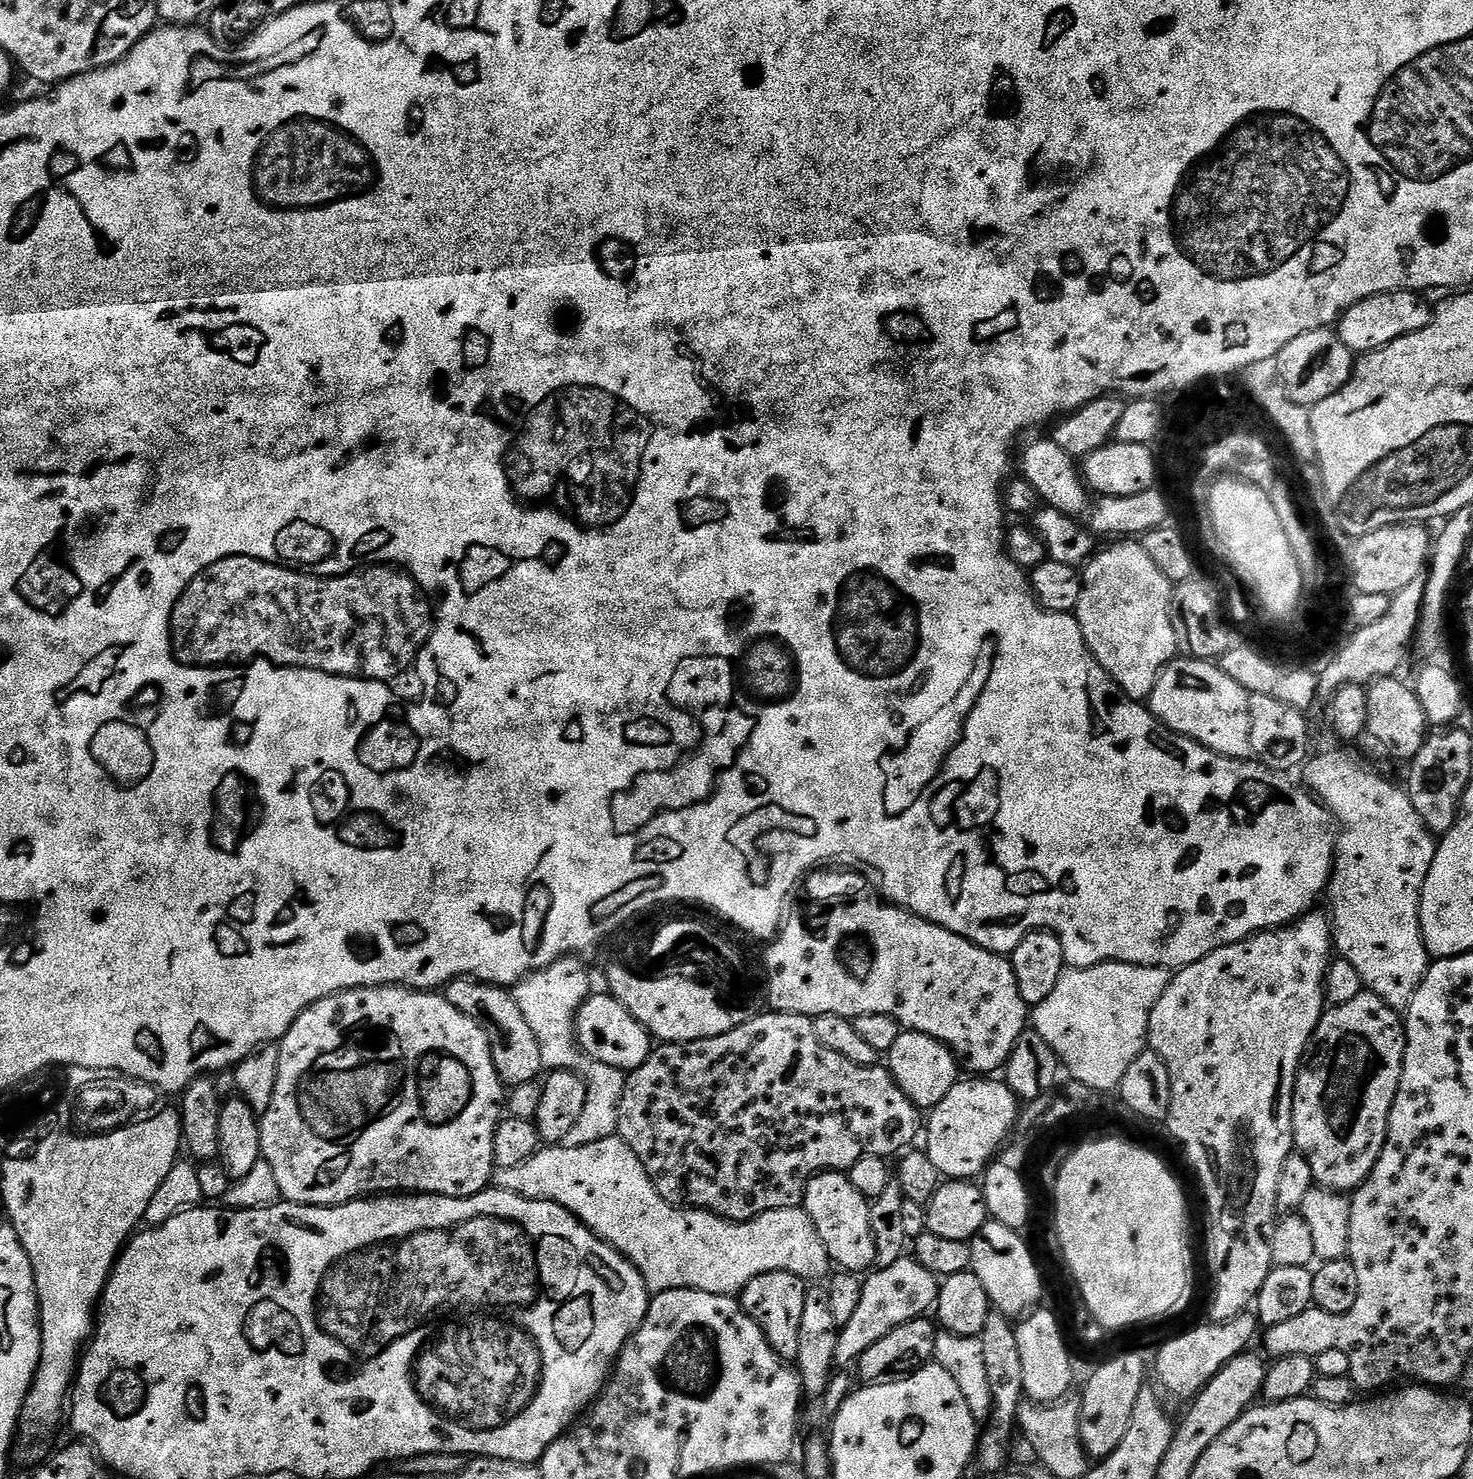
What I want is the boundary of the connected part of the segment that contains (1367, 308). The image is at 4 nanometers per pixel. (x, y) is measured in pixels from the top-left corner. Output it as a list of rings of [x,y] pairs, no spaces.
[[[1387,292],[1366,298],[1354,306],[1347,308],[1340,315],[1334,331],[1346,342],[1353,354],[1373,352],[1385,348],[1390,342],[1402,338],[1406,334],[1414,334],[1422,330],[1432,321],[1433,305],[1424,301],[1425,297],[1419,292]]]

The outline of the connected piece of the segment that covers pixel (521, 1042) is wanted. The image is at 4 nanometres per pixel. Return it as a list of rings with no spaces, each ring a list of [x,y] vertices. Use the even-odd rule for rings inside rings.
[[[461,978],[451,980],[446,986],[448,1001],[462,1014],[474,1018],[474,1022],[484,1025],[484,1032],[490,1042],[490,1050],[494,1058],[494,1066],[505,1085],[531,1084],[542,1072],[542,1050],[538,1050],[538,1038],[534,1038],[534,1030],[526,1023],[522,1010],[518,1010],[518,1002],[514,1002],[511,991],[499,984],[486,984],[483,980]]]

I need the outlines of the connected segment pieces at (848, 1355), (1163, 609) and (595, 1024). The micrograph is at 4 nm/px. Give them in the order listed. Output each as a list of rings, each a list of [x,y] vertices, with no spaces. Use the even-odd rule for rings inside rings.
[[[902,1258],[885,1268],[877,1267],[864,1280],[862,1298],[858,1301],[858,1311],[854,1313],[854,1318],[846,1322],[846,1326],[840,1329],[840,1334],[836,1337],[837,1365],[855,1365],[860,1355],[874,1346],[878,1338],[886,1338],[886,1334],[890,1334],[890,1330],[894,1330],[902,1322],[910,1322],[925,1315],[935,1305],[939,1289],[938,1277],[915,1258]]]
[[[1124,538],[1113,548],[1097,551],[1082,569],[1082,598],[1078,598],[1075,618],[1080,623],[1082,638],[1092,656],[1110,674],[1110,678],[1132,700],[1141,702],[1151,697],[1158,678],[1167,664],[1177,659],[1176,635],[1172,625],[1173,583],[1158,570],[1153,558],[1139,543]]]
[[[589,995],[581,1006],[580,1013],[576,1015],[576,1040],[589,1061],[597,1060],[606,1066],[620,1068],[626,1074],[632,1072],[638,1066],[642,1066],[646,1058],[650,1058],[654,1037],[615,996],[596,995]]]

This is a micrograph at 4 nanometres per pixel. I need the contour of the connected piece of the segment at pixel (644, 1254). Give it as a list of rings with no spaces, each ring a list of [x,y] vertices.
[[[619,1135],[602,1138],[602,1142],[590,1142],[590,1146],[544,1146],[522,1166],[501,1168],[494,1176],[495,1187],[503,1192],[513,1192],[531,1200],[553,1200],[565,1210],[575,1214],[581,1224],[588,1227],[595,1236],[603,1238],[616,1248],[642,1274],[649,1293],[665,1292],[675,1288],[693,1288],[706,1294],[736,1296],[743,1292],[753,1278],[767,1272],[789,1272],[805,1282],[816,1282],[819,1276],[829,1275],[828,1251],[818,1238],[814,1222],[803,1207],[779,1208],[752,1220],[723,1220],[703,1208],[682,1208],[666,1202],[658,1194],[650,1174],[642,1166],[638,1154],[626,1146]]]

